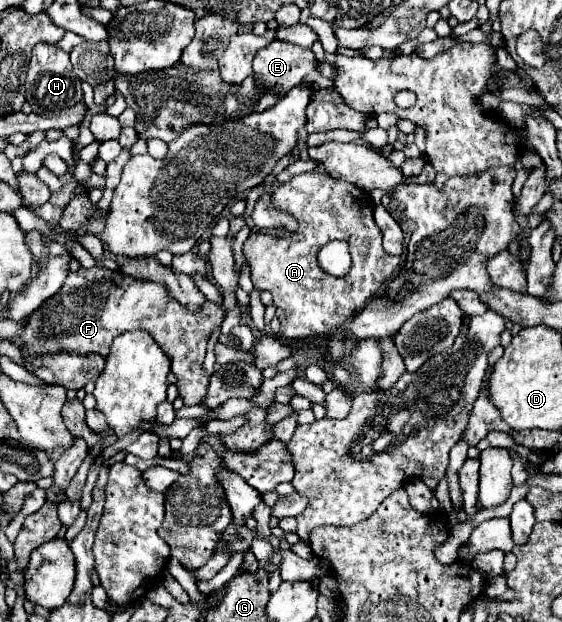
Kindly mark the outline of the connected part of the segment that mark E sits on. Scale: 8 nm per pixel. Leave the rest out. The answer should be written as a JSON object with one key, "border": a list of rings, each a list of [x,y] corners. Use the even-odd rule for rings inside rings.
{"border":[[[271,41],[267,47],[257,51],[253,69],[259,87],[283,97],[317,69],[317,59],[311,49],[285,41]]]}

